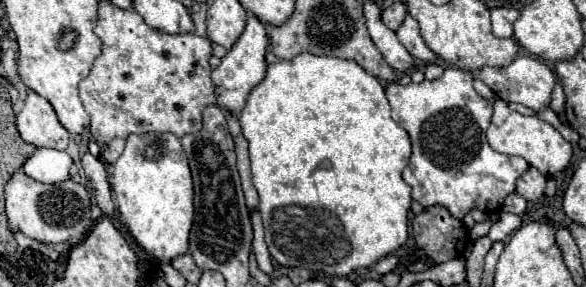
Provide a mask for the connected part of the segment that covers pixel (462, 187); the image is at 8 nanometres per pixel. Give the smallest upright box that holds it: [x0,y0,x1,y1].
[386,68,530,218]

